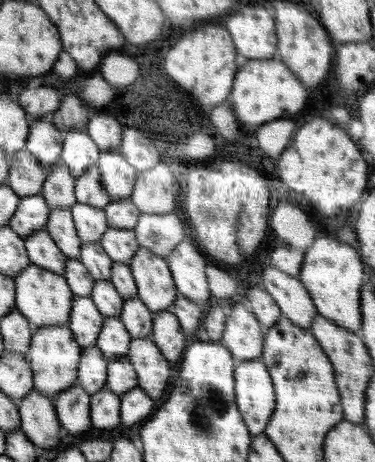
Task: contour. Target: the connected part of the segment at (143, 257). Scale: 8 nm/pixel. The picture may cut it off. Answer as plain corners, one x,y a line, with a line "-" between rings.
139,247
129,263
136,282
137,297
154,313
170,309
176,289
167,260
144,247

